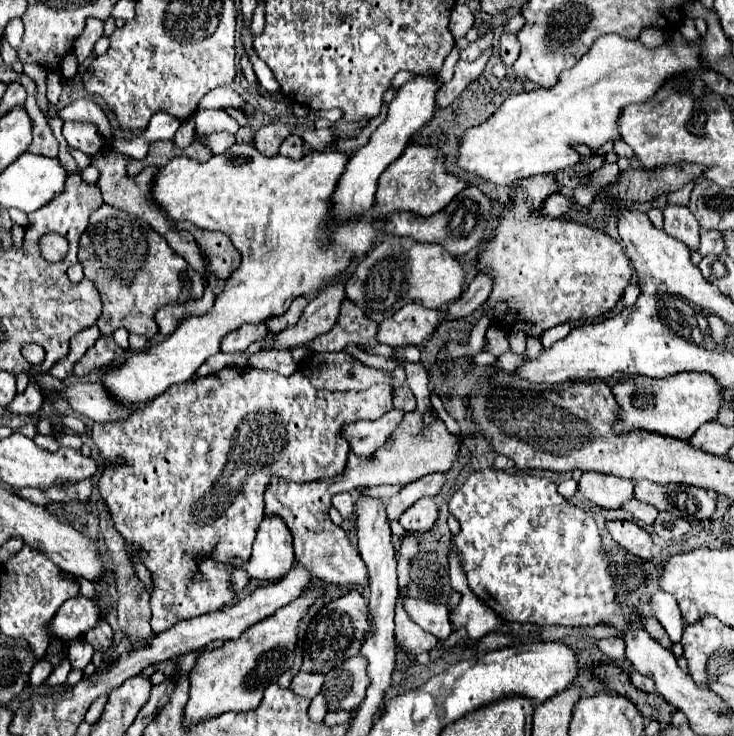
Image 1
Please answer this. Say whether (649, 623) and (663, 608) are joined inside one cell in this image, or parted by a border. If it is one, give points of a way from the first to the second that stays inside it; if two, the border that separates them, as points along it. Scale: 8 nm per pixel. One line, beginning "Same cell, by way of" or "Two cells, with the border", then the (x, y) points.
Two cells, with the border (651, 615), (660, 621), (660, 624), (662, 624), (673, 643)

